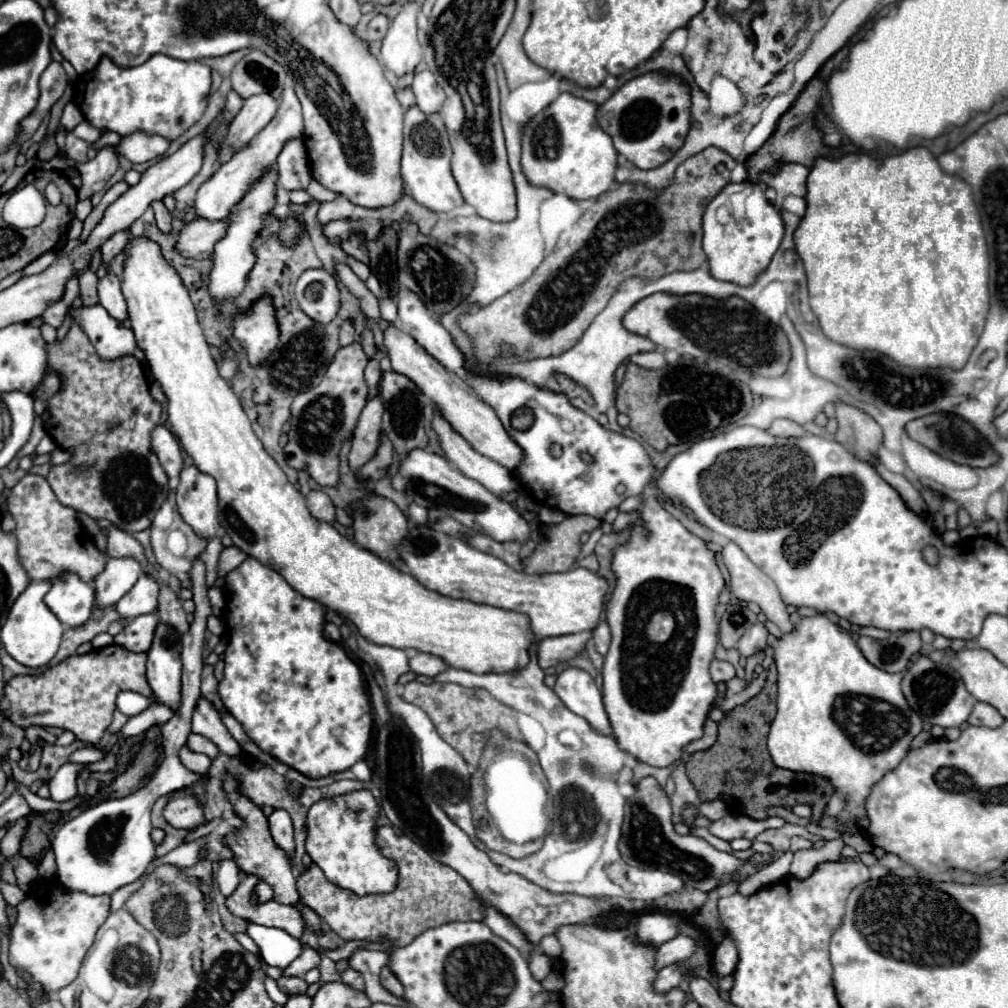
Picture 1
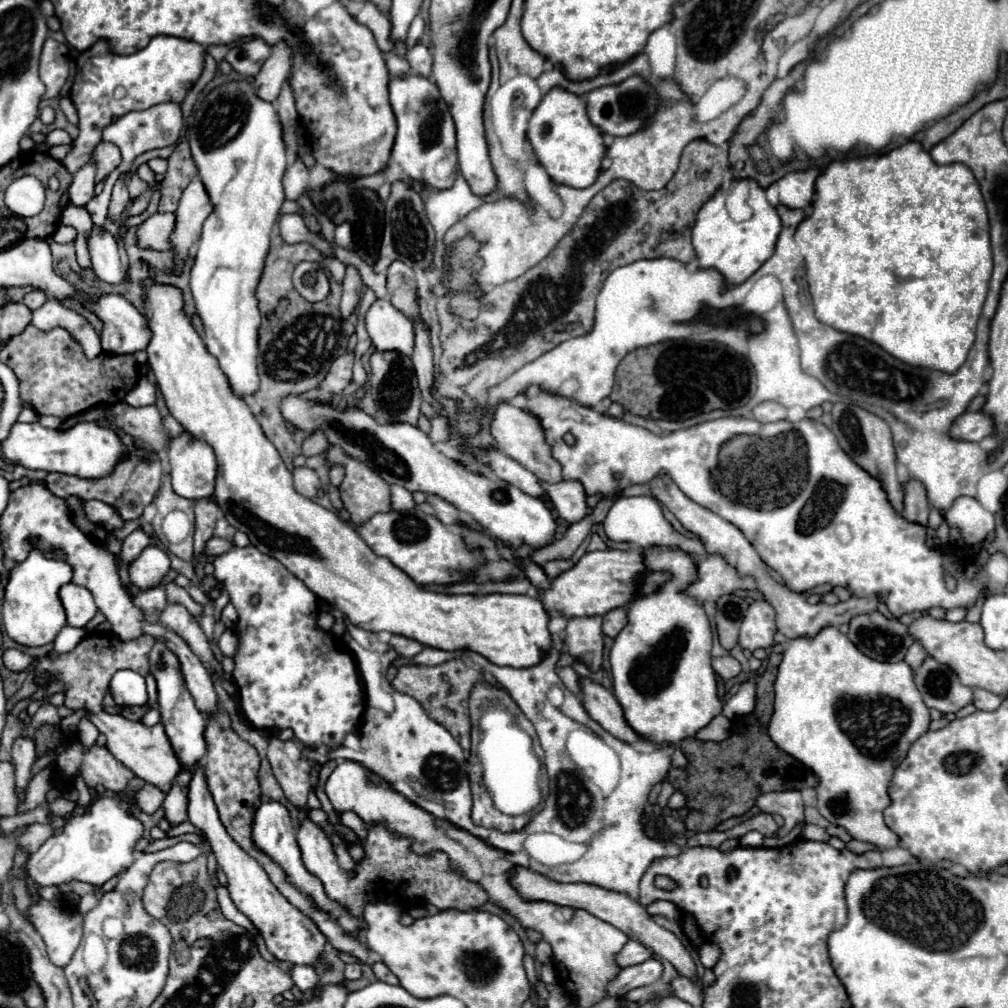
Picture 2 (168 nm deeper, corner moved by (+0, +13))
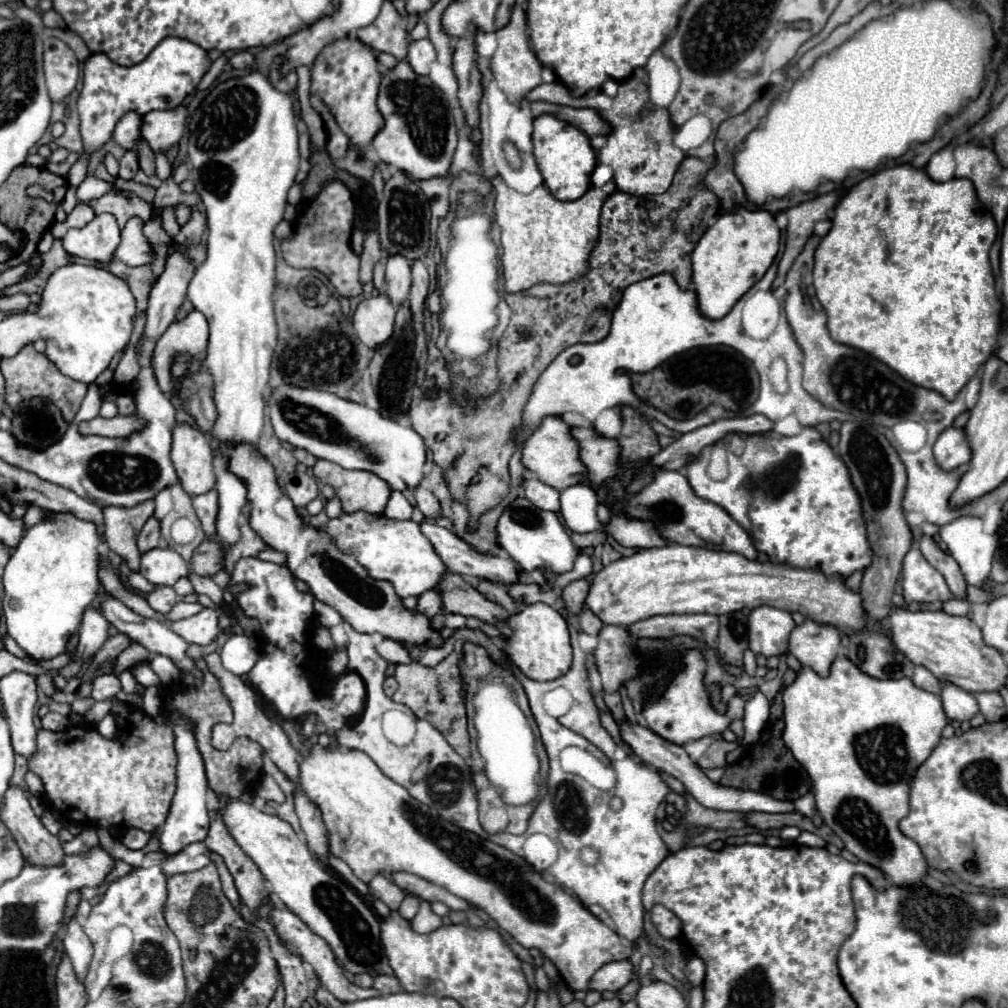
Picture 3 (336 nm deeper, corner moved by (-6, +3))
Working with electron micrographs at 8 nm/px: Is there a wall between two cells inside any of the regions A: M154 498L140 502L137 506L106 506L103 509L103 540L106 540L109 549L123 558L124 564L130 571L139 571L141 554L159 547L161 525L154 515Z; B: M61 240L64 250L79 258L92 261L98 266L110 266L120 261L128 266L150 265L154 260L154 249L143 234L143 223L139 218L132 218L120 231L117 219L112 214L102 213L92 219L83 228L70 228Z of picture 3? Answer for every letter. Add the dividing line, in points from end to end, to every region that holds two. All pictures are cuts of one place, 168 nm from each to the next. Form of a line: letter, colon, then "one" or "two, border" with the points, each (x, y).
A: two, border (152, 517), (143, 524), (138, 532), (136, 546), (141, 553)
B: two, border (121, 231), (120, 240), (113, 253), (115, 261)

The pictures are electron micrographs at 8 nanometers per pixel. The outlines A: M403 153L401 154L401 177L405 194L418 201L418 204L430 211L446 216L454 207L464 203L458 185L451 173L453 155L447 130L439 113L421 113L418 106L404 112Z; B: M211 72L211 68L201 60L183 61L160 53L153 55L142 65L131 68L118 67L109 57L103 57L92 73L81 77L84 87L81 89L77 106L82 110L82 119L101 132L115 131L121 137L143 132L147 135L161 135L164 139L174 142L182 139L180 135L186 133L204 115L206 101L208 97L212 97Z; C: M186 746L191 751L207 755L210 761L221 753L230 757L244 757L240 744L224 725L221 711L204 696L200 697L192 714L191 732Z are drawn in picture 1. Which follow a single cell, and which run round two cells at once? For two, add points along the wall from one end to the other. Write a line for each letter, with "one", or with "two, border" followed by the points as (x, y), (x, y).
A: one
B: one
C: two, border (191, 732), (205, 736), (221, 752)

